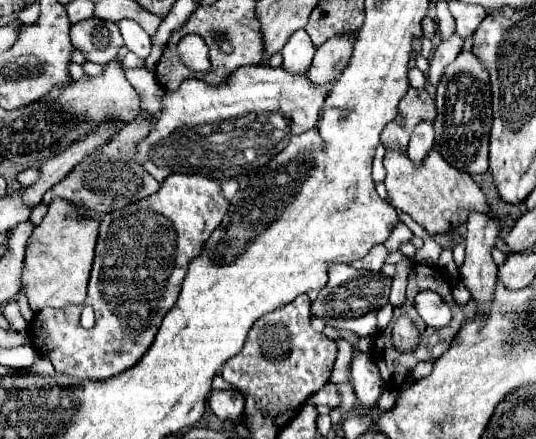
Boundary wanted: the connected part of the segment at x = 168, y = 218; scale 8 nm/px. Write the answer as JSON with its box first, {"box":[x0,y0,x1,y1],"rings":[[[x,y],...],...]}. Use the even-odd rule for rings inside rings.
{"box":[30,173,228,383],"rings":[[[174,173],[164,179],[158,193],[102,215],[94,265],[88,283],[88,297],[84,301],[84,305],[94,307],[96,325],[92,329],[84,329],[80,325],[82,305],[70,305],[62,309],[46,307],[34,315],[34,321],[30,325],[30,335],[34,337],[34,347],[38,349],[38,353],[48,357],[56,371],[68,373],[82,383],[88,379],[108,379],[118,375],[126,367],[132,367],[154,341],[154,335],[164,315],[174,307],[190,259],[200,255],[202,245],[206,243],[210,233],[220,225],[226,211],[228,201],[222,197],[218,181],[208,177],[190,177]],[[116,349],[120,349],[120,355],[112,353]]]}

